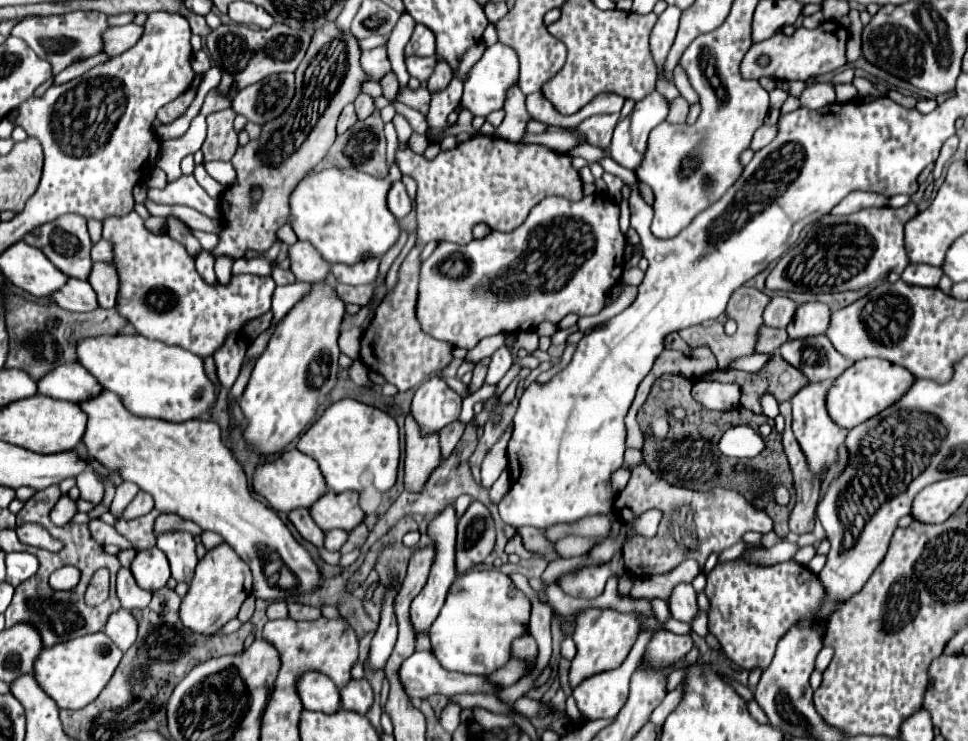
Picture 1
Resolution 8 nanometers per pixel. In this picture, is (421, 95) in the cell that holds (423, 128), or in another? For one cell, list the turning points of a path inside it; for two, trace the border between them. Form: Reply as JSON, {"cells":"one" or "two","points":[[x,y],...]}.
{"cells":"two","points":[[397,100],[401,101],[401,103],[403,104],[406,104],[411,109],[417,110],[426,116]]}

